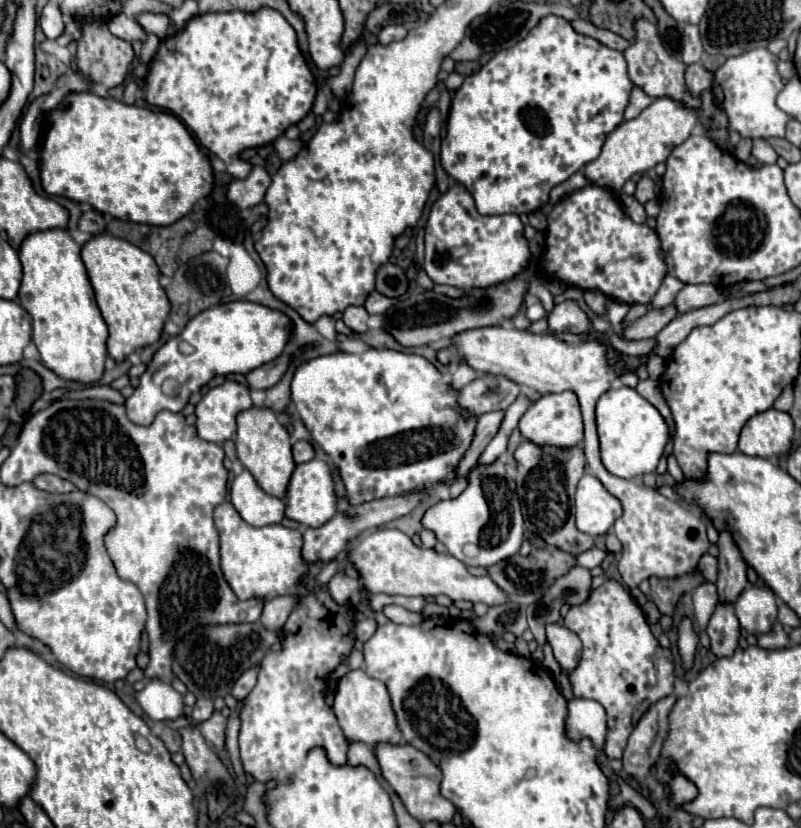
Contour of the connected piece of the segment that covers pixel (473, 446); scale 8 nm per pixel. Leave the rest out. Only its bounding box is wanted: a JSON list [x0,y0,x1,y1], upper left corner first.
[451,412,503,484]

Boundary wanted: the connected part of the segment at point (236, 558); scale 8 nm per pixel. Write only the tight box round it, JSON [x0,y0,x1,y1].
[215,502,307,600]

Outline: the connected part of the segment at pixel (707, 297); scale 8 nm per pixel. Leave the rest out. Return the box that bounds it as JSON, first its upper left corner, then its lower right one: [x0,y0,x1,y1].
[675,284,721,314]

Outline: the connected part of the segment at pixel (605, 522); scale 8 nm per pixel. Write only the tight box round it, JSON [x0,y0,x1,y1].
[575,474,621,536]

